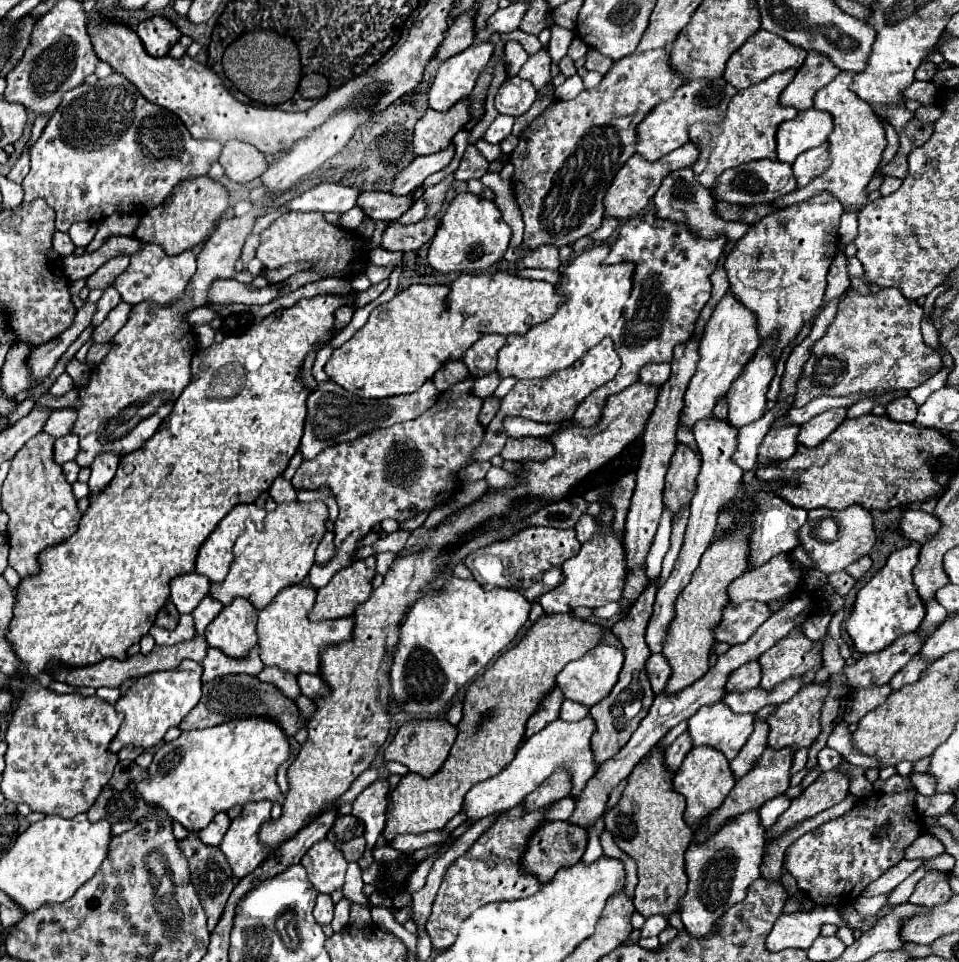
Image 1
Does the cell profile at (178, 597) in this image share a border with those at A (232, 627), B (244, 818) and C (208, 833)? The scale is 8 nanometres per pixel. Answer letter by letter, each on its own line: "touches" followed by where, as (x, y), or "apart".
A: apart
B: apart
C: apart

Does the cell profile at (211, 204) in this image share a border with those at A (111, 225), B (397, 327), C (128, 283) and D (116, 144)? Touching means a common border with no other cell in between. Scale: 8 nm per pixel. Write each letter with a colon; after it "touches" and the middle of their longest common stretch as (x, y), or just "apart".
A: touches (136, 226)
B: apart
C: touches (165, 251)
D: touches (171, 191)

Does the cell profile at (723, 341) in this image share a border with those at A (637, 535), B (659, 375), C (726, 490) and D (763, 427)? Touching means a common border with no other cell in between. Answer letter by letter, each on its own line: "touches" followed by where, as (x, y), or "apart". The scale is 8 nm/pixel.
A: touches (688, 383)
B: apart
C: touches (701, 419)
D: apart

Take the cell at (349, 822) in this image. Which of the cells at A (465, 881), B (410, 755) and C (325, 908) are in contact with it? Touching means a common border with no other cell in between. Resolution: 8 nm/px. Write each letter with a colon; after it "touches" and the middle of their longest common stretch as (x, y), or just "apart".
A: apart
B: apart
C: apart

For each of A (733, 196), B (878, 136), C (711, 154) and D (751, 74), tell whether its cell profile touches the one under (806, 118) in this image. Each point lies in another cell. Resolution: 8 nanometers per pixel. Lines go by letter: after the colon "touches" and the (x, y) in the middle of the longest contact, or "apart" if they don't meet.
A: touches (784, 161)
B: touches (832, 119)
C: touches (777, 131)
D: apart

